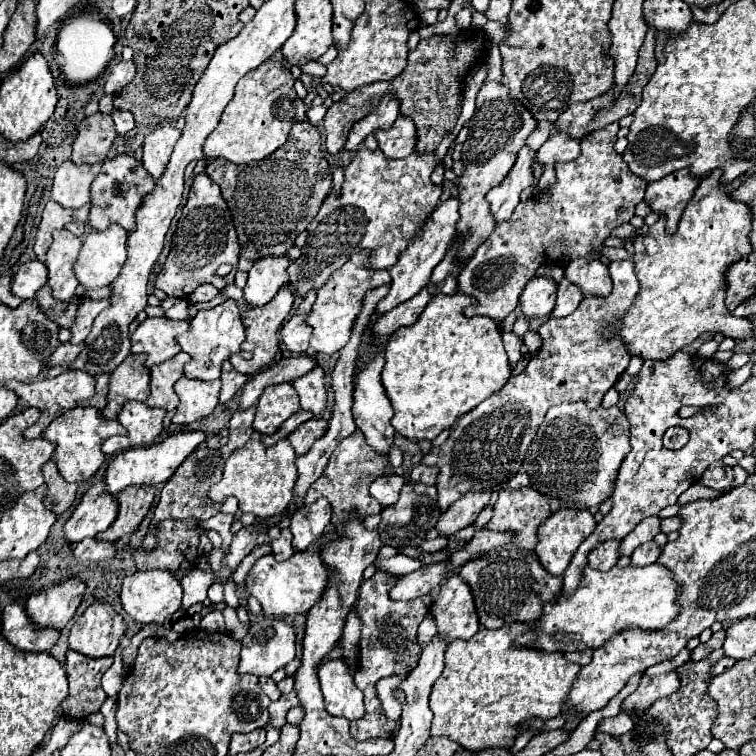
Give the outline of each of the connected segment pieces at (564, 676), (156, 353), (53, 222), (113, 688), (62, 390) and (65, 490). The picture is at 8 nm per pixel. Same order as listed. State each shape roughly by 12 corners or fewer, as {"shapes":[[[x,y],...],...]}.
{"shapes":[[[525,623],[453,641],[431,735],[509,749],[579,673],[511,647]],[[147,317],[131,335],[131,353],[149,367],[181,349],[189,321]],[[49,201],[41,213],[33,251],[39,261],[51,245],[51,233],[69,221],[85,223],[89,205],[65,209]],[[119,646],[101,685],[107,696],[116,696],[126,678]],[[63,371],[33,383],[7,381],[7,389],[41,411],[25,429],[41,437],[49,423],[95,395],[95,377]],[[55,461],[43,465],[45,507],[61,517],[75,503],[77,483],[61,477]]]}

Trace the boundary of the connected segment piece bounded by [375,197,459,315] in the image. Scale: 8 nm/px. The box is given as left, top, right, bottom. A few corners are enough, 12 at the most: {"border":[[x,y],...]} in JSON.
{"border":[[451,197],[389,269],[377,315],[409,301],[447,253],[459,221]]}

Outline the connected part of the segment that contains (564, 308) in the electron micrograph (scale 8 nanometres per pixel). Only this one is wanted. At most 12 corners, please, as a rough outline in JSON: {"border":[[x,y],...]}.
{"border":[[565,277],[559,283],[553,317],[573,313],[583,295]]}

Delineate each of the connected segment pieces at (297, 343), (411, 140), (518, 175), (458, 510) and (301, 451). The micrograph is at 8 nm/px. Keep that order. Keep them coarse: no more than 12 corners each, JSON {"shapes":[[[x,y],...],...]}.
{"shapes":[[[307,315],[287,319],[281,339],[291,353],[305,353],[311,327]],[[399,115],[391,129],[375,137],[389,159],[415,153],[417,133],[409,117]],[[525,145],[511,173],[487,193],[497,223],[531,185],[535,153]],[[467,493],[441,513],[443,537],[475,523],[491,493]],[[319,417],[299,425],[287,439],[305,455],[327,431]]]}

